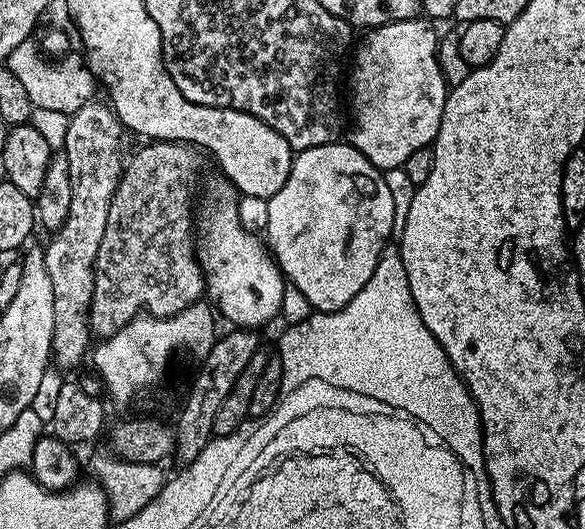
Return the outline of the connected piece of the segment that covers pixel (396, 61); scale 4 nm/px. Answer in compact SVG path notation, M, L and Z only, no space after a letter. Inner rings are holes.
M418 17L408 19L407 21L395 21L391 25L383 25L375 27L372 31L364 32L360 36L359 42L356 44L355 50L351 55L351 63L353 59L353 72L347 75L347 91L349 87L350 99L347 99L347 107L353 110L353 128L350 129L349 135L347 131L348 142L353 144L355 149L359 149L359 153L363 153L363 157L367 157L367 161L371 161L371 165L381 168L382 172L387 172L393 167L404 167L407 157L411 157L411 153L415 153L415 149L423 149L429 147L433 142L433 138L439 133L439 125L443 117L443 105L447 94L447 84L443 73L439 69L439 61L437 60L437 52L439 44L437 44L437 35L433 32L434 24L428 18Z

